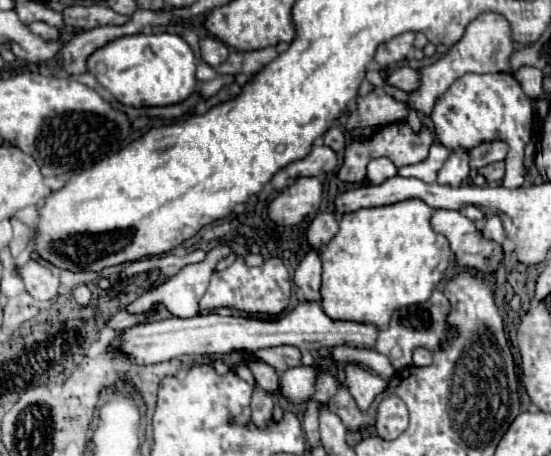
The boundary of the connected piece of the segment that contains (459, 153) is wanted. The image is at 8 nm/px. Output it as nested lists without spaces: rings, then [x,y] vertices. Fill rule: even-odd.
[[[508,72],[498,74],[464,74],[458,78],[448,92],[436,102],[432,110],[432,122],[436,138],[442,146],[450,150],[448,160],[438,172],[438,184],[460,186],[462,180],[470,176],[470,156],[468,150],[484,144],[502,140],[508,144],[505,158],[505,175],[502,184],[506,188],[518,188],[524,182],[524,148],[530,142],[530,126],[534,120],[532,100],[524,94],[518,80]]]

